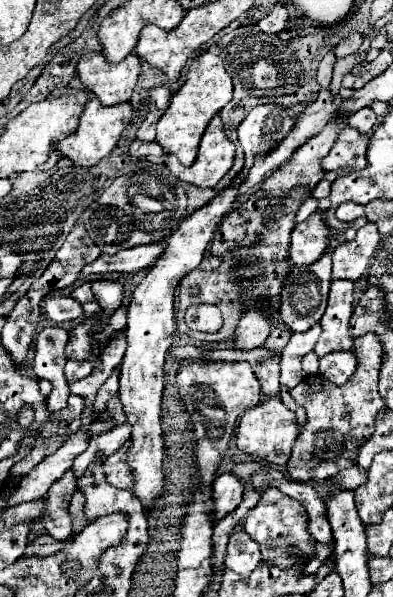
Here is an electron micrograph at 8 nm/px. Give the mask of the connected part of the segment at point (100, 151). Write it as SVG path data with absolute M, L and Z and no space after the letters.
M95 97L95 99L91 99L91 101L85 105L83 115L81 115L81 119L79 119L77 131L71 133L67 139L59 141L59 143L57 143L57 149L59 149L65 157L69 157L75 165L93 167L93 165L97 165L103 157L107 157L107 155L115 149L115 145L117 145L117 141L119 141L123 129L127 127L127 123L131 121L131 117L133 117L133 109L131 109L129 103L117 103L117 105L105 107L105 105Z

